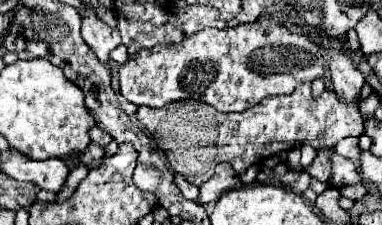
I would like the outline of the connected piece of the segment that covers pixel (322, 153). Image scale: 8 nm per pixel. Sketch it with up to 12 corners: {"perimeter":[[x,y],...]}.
{"perimeter":[[331,148],[317,150],[307,172],[331,186]]}

